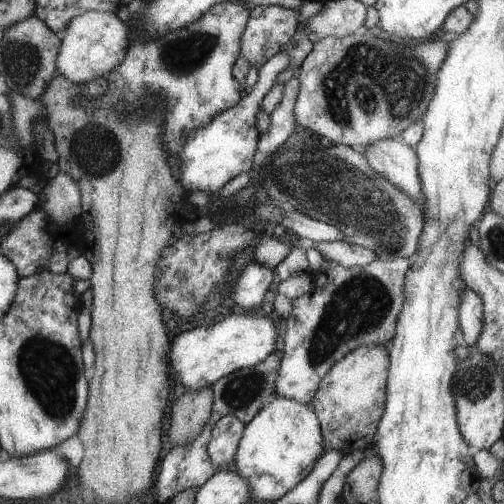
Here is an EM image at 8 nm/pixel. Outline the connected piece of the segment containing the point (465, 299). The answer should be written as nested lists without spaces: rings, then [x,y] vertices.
[[[465,288],[458,307],[460,330],[466,346],[474,347],[483,325],[482,299],[473,290]]]

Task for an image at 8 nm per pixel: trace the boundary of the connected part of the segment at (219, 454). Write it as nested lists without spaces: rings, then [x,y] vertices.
[[[232,415],[223,416],[212,429],[207,453],[216,472],[226,468],[235,458],[246,423]]]

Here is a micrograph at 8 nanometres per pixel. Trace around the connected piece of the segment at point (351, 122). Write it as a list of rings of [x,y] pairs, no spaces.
[[[371,29],[349,34],[342,39],[320,37],[298,68],[297,124],[314,130],[334,144],[345,144],[360,151],[376,141],[398,136],[410,124],[420,121],[429,107],[439,68],[449,51],[448,39],[448,34],[442,32],[432,39],[410,42],[410,46],[404,46],[382,40],[380,33]]]

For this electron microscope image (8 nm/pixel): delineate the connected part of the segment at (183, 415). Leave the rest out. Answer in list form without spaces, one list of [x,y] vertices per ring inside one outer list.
[[[212,387],[195,391],[186,390],[174,404],[169,438],[172,446],[189,445],[204,430],[210,420],[213,405]]]

